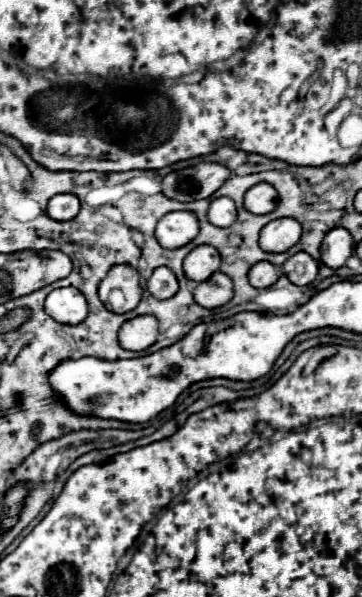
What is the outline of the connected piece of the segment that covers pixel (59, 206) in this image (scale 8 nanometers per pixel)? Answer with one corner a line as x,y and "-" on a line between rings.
54,195
48,203
48,215
56,221
70,221
80,211
80,199
76,195

